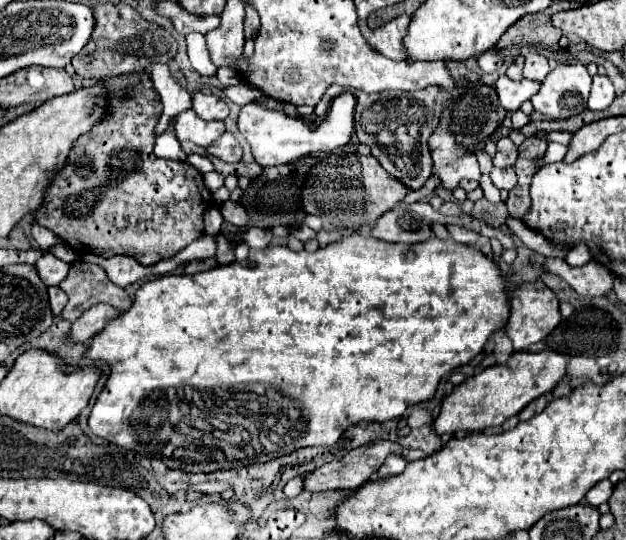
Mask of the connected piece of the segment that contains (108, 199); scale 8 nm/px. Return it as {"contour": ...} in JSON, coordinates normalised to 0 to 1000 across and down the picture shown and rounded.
{"contour":[[[235,131],[161,146],[158,157],[168,165],[171,206],[139,250],[120,261],[104,306],[72,350],[69,372],[56,391],[56,409],[72,424],[81,424],[97,443],[110,443],[107,428],[117,428],[120,450],[152,472],[206,472],[232,494],[248,491],[324,439],[324,398],[340,380],[340,361],[327,346],[324,324],[299,298],[248,291],[248,231],[254,228],[260,194]]]}

